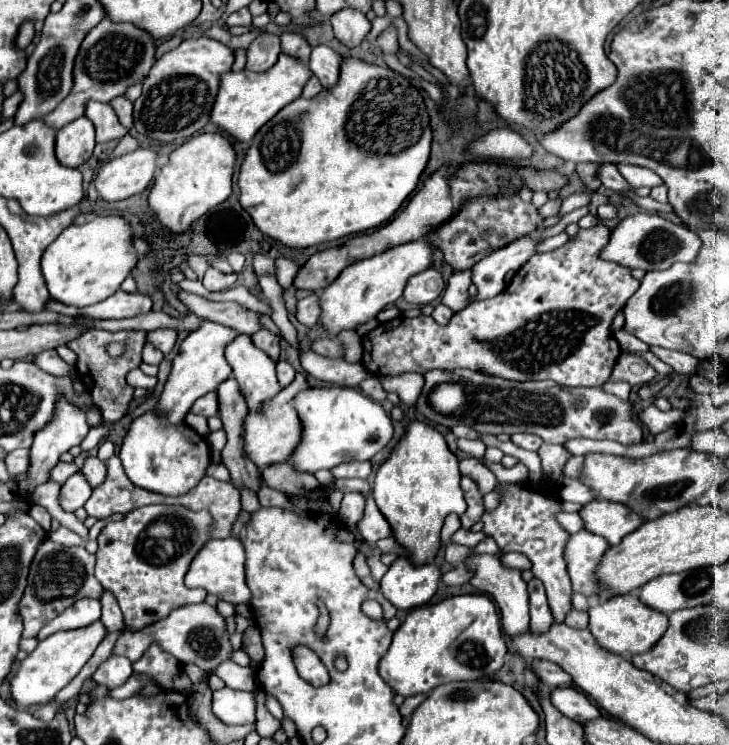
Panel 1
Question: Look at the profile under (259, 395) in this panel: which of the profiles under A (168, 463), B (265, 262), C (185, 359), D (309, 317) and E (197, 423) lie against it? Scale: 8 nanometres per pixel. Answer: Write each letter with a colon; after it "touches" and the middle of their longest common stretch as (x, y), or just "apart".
A: apart
B: apart
C: touches (226, 358)
D: apart
E: apart

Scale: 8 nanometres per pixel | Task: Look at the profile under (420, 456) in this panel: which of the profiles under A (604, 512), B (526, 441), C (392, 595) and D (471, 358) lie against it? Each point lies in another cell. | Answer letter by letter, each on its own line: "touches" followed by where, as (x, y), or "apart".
A: apart
B: apart
C: touches (414, 563)
D: apart

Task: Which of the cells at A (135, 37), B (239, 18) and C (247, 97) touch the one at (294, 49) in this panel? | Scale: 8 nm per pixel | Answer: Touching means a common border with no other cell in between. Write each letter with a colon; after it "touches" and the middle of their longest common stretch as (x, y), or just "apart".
A: apart
B: apart
C: touches (294, 56)

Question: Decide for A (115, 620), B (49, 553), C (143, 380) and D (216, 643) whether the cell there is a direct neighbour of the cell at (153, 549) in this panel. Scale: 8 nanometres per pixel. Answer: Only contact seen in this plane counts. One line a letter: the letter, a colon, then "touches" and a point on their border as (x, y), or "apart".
A: touches (118, 605)
B: touches (95, 575)
C: apart
D: touches (162, 618)

